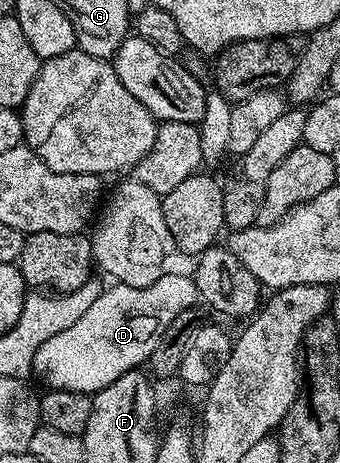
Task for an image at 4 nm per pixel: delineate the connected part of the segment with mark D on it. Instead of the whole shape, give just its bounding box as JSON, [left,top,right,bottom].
[32,270,198,396]

